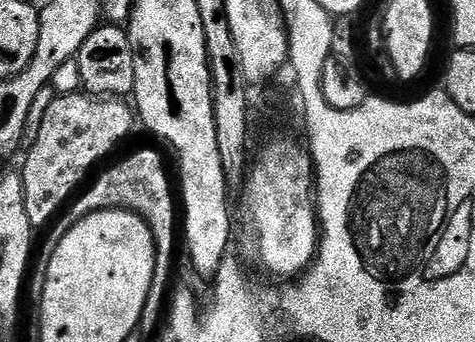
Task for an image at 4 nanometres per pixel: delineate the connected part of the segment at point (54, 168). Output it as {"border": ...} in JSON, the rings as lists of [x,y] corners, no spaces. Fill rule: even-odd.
{"border":[[[78,92],[54,97],[51,108],[47,108],[47,116],[43,116],[43,125],[39,127],[35,148],[31,148],[24,155],[25,167],[20,167],[19,170],[25,180],[27,216],[34,228],[45,225],[48,227],[62,213],[66,203],[78,193],[79,187],[90,177],[89,169],[96,162],[106,161],[104,158],[132,132],[133,122],[135,126],[134,107],[117,96],[90,96],[88,93]]]}

